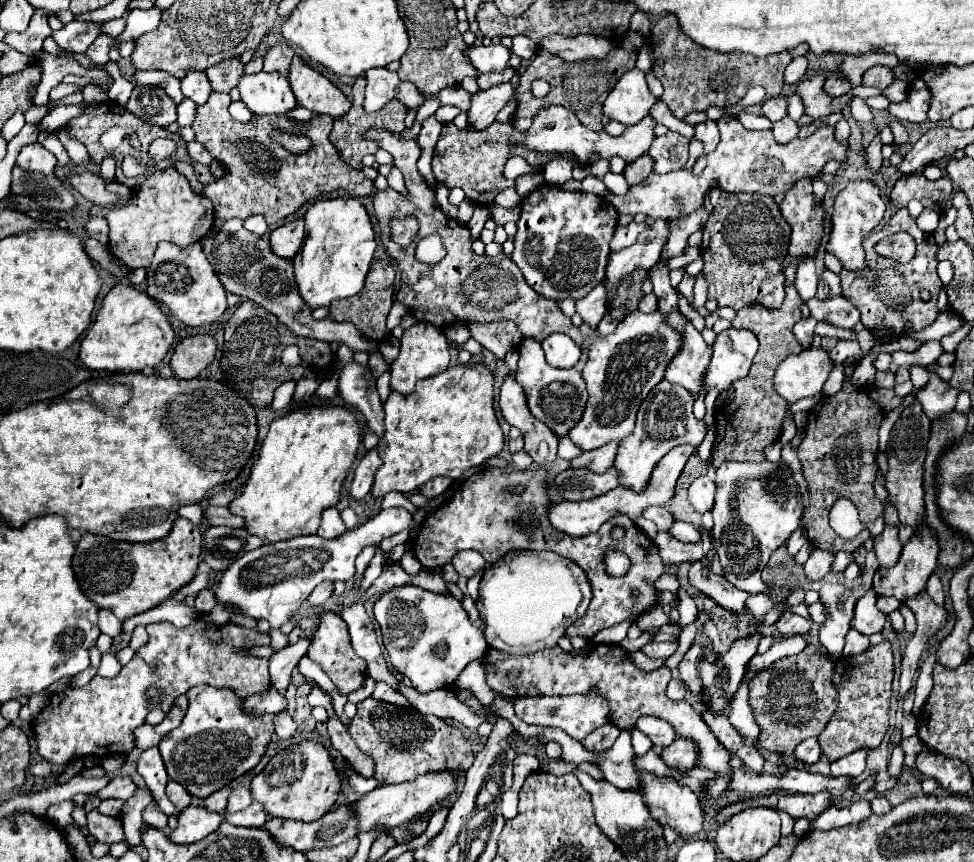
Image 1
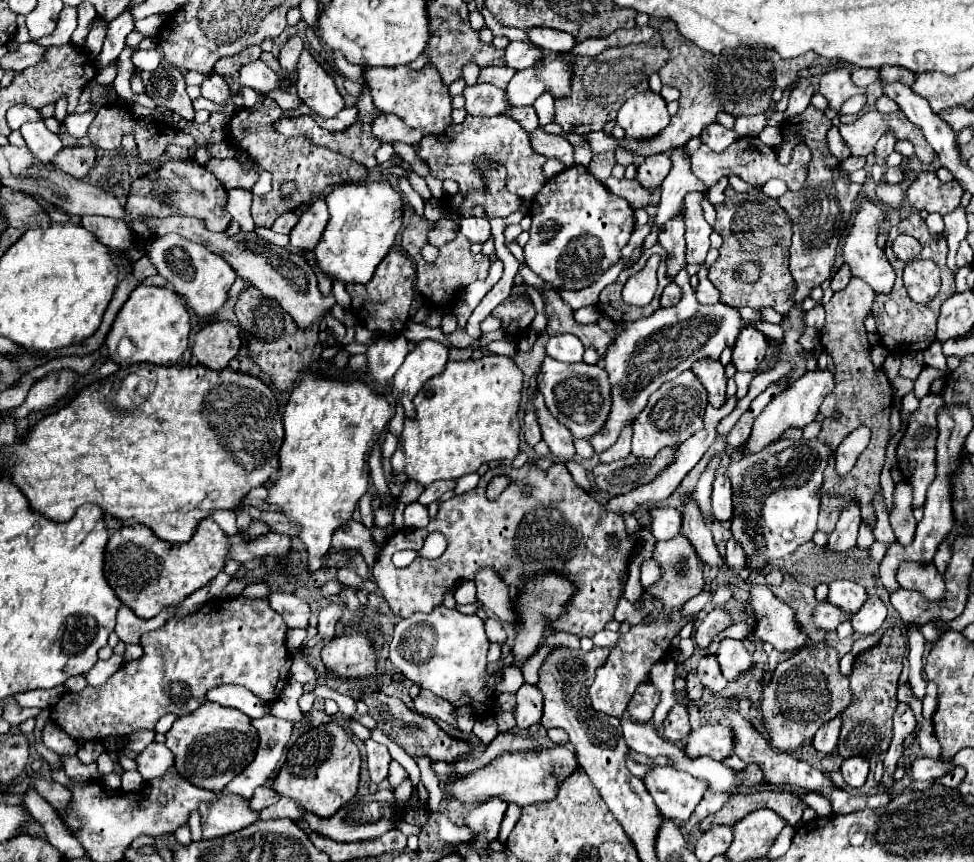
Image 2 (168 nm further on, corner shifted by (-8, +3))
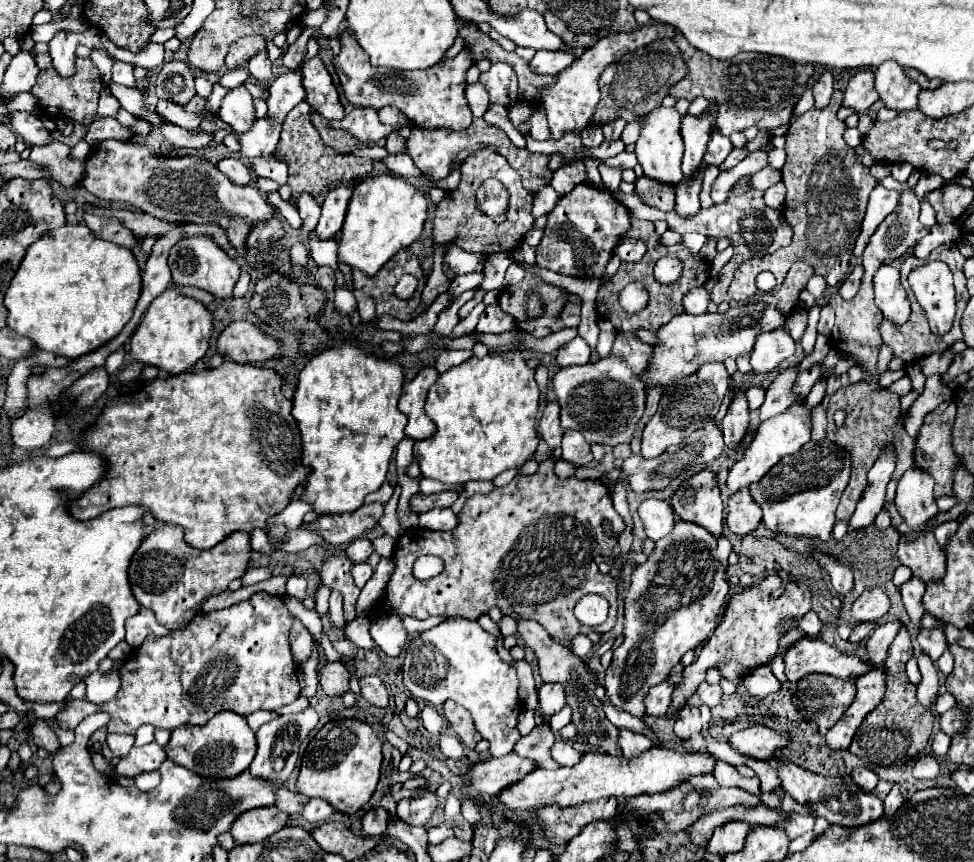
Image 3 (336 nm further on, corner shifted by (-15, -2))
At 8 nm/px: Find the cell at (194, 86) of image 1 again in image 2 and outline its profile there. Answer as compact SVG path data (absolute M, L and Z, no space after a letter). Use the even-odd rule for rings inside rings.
M211 73L203 83L201 83L201 95L205 99L211 99L215 103L223 103L229 97L229 85L223 77L217 73Z

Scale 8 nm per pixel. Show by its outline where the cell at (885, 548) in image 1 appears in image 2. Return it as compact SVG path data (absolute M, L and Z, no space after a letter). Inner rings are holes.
M905 481L895 487L895 507L889 513L889 521L895 533L895 541L907 547L913 541L917 521L911 509L911 487Z

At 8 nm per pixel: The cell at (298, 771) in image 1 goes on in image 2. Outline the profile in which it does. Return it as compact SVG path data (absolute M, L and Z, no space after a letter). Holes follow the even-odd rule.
M337 723L313 727L293 743L287 755L287 761L273 781L273 789L281 797L297 801L297 805L317 817L333 815L339 807L355 797L359 785L361 755L353 739Z

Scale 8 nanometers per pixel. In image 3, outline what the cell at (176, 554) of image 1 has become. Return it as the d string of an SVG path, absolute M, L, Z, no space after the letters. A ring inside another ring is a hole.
M164 524L162 528L154 530L152 534L148 534L144 538L140 550L132 558L132 564L130 564L132 592L144 608L150 608L156 614L156 618L158 618L158 622L162 622L162 626L166 626L168 630L182 630L184 626L190 624L190 620L198 614L198 610L210 596L224 592L232 580L244 576L244 572L250 566L250 552L252 552L250 534L244 534L244 532L230 534L224 542L220 542L218 546L214 546L210 550L198 550L198 548L192 548L186 544L184 528Z

